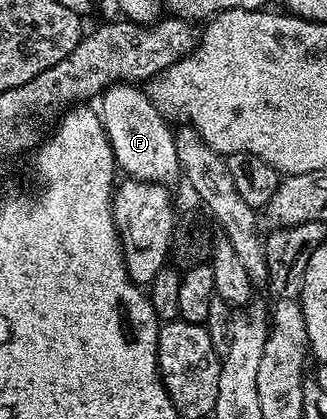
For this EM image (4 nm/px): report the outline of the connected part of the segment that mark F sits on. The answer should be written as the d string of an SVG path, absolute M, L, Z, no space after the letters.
M125 82L105 88L98 97L98 111L114 150L117 169L125 177L165 186L172 186L176 179L181 179L173 125L154 106L143 87Z

